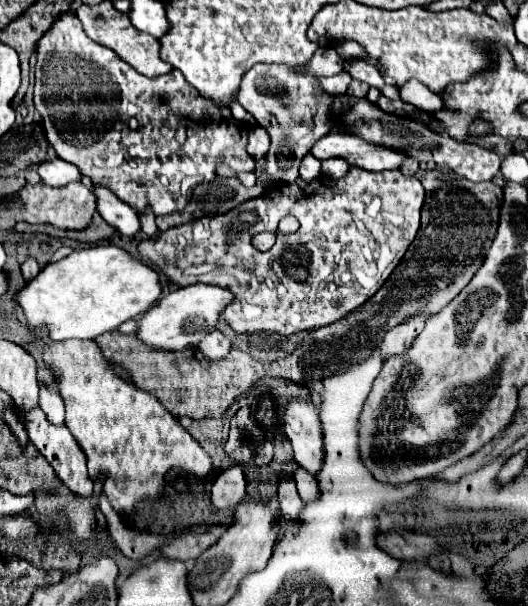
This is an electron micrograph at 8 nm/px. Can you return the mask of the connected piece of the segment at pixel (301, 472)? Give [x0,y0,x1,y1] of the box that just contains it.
[293,469,317,501]

